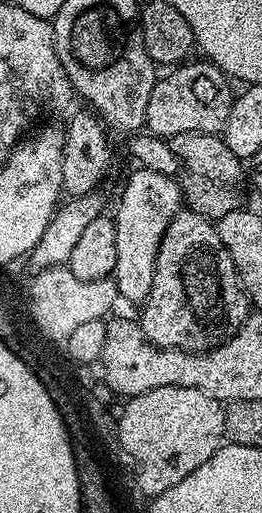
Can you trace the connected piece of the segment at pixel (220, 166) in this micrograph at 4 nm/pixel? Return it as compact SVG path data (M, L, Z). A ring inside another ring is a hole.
M190 132L170 137L169 143L180 165L203 179L182 181L185 204L190 211L201 214L212 222L217 222L225 214L235 212L241 207L239 192L235 187L245 180L244 161L237 154L233 154L229 146L225 146L222 135L210 136L200 132Z

